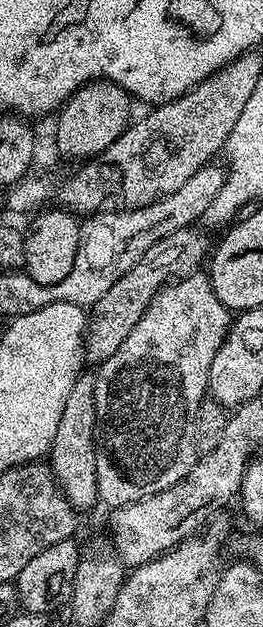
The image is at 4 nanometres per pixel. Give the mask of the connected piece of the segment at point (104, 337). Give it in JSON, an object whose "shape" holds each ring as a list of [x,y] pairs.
{"shape":[[[194,226],[181,228],[168,234],[168,238],[160,238],[160,242],[156,242],[156,246],[152,246],[152,250],[148,250],[148,254],[144,254],[144,258],[140,258],[140,262],[136,262],[136,266],[132,266],[132,270],[128,270],[128,274],[124,274],[124,278],[120,278],[120,282],[116,282],[116,286],[112,286],[108,294],[104,294],[104,298],[95,302],[86,333],[84,356],[87,361],[101,362],[112,358],[112,354],[120,350],[124,338],[132,334],[136,322],[144,318],[144,310],[148,310],[158,291],[175,278],[191,276],[203,267],[212,244],[209,244],[205,234],[197,232],[198,230]]]}

